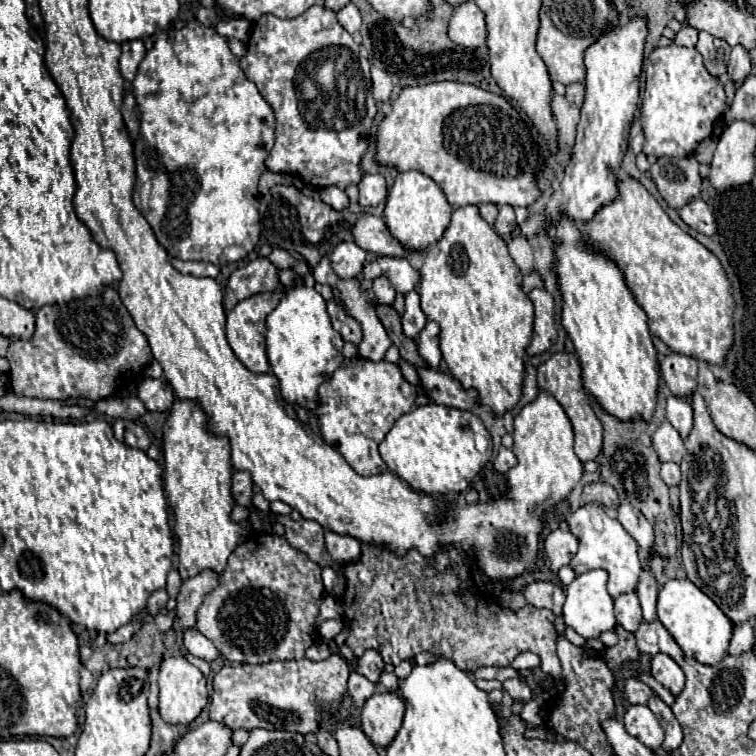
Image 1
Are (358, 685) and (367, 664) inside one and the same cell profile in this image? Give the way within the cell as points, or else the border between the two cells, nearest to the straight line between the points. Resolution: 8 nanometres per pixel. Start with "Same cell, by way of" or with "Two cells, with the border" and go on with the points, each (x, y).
Two cells, with the border (352, 669), (355, 672), (361, 674), (361, 676), (365, 676), (365, 678), (367, 678), (369, 682), (372, 682), (374, 685), (377, 686)

